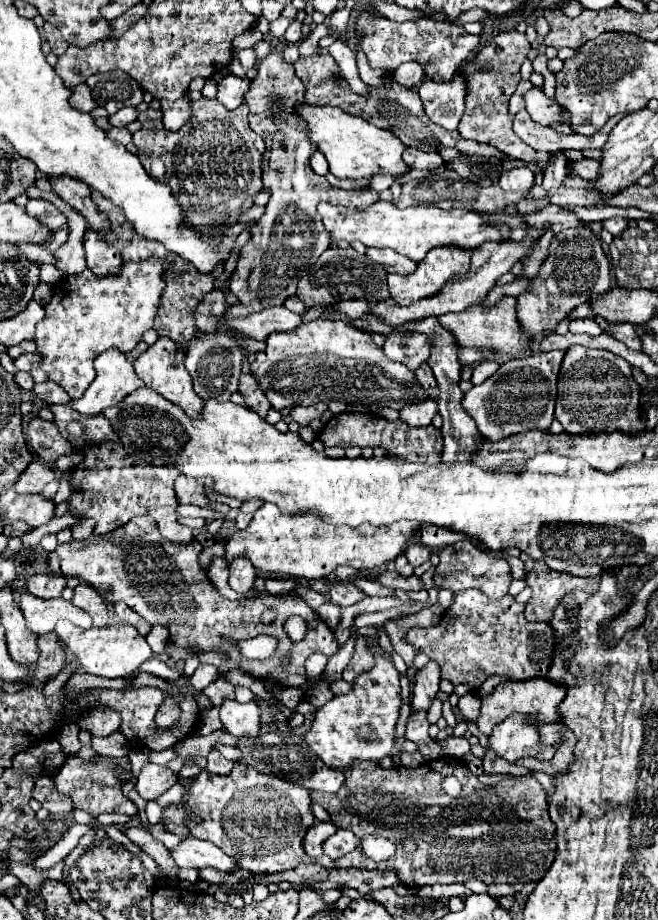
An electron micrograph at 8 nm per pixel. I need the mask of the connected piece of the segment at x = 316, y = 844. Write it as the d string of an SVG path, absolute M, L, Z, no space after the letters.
M314 820L314 824L308 828L306 836L304 836L304 850L308 856L316 858L322 854L322 842L326 838L330 838L336 832L336 826L332 822L322 822L322 820Z

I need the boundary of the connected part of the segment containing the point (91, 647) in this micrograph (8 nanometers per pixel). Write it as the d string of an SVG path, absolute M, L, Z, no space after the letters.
M60 620L56 624L56 636L58 640L70 648L70 652L76 656L76 660L82 664L82 670L94 676L102 678L122 678L132 674L142 662L146 662L152 656L152 650L144 636L138 634L134 626L106 626L106 628L78 628L68 620Z

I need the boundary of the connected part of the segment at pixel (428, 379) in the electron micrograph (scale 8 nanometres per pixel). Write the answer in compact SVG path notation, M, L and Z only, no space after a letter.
M424 362L424 364L422 364L414 374L416 374L418 384L424 388L424 392L426 392L430 398L434 398L434 400L436 400L436 396L440 394L440 388L438 388L438 382L436 382L436 378L434 378L432 368Z

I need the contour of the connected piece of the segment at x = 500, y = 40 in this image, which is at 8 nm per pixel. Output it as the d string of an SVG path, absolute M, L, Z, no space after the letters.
M510 30L496 34L492 42L480 48L480 54L466 64L466 76L468 76L468 94L466 94L466 110L458 124L458 132L462 138L470 138L476 142L486 142L502 152L506 152L512 158L522 160L526 166L536 166L540 170L546 170L550 164L548 154L540 154L528 144L524 144L514 132L512 132L512 120L514 116L508 112L508 100L514 94L518 80L520 80L520 66L524 58L530 52L530 44L524 34Z

